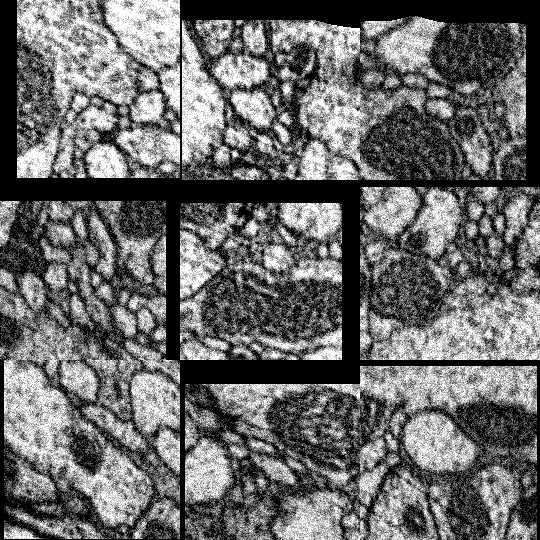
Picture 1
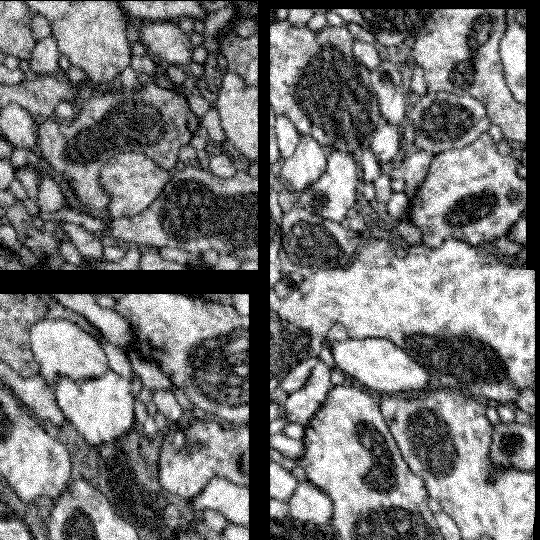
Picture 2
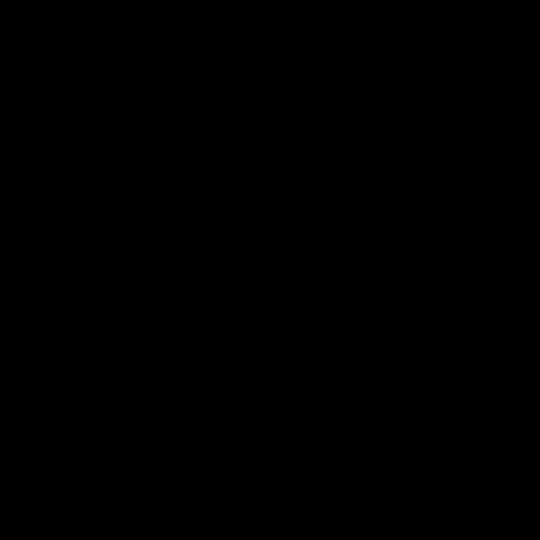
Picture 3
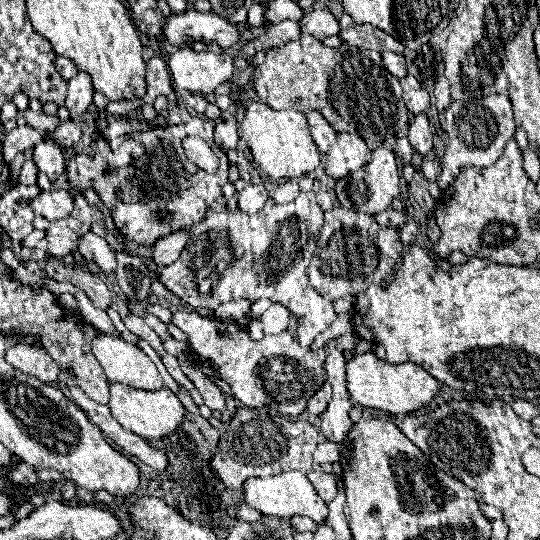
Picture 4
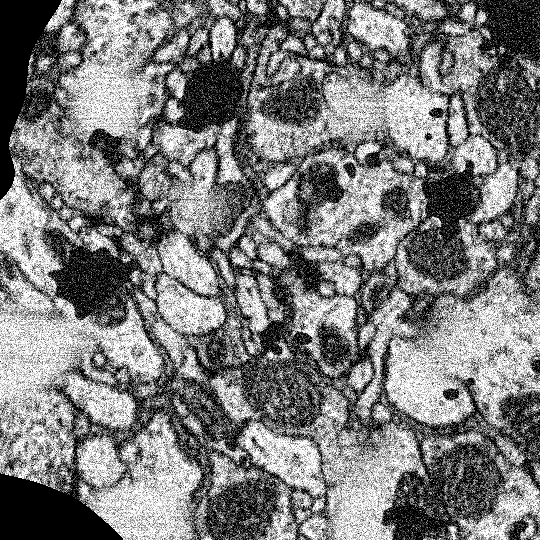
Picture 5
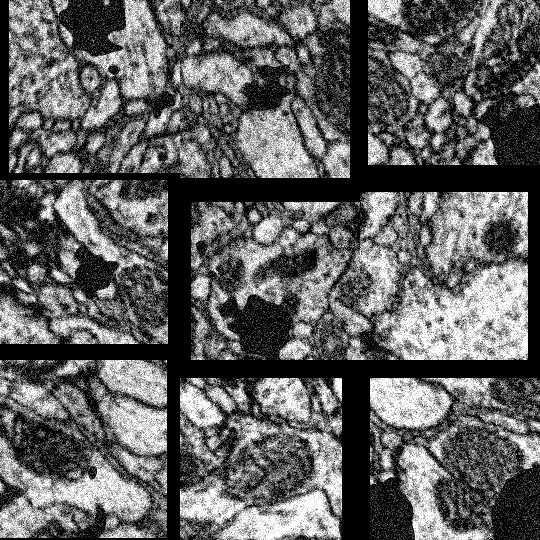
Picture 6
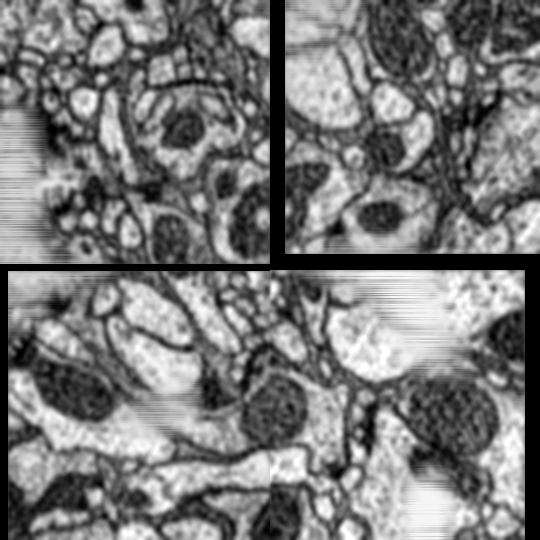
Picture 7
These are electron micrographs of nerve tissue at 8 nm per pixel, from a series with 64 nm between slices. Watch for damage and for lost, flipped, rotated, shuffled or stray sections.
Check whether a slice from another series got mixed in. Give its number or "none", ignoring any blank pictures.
none

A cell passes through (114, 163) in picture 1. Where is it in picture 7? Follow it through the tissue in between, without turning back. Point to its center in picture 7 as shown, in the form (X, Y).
(85, 101)

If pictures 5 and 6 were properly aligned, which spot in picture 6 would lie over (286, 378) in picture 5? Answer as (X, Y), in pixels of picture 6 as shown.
(265, 455)

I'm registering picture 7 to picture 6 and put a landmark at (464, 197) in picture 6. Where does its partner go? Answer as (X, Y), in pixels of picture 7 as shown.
(503, 139)

